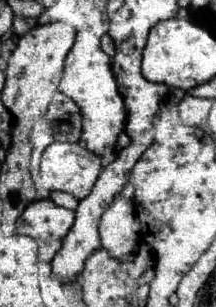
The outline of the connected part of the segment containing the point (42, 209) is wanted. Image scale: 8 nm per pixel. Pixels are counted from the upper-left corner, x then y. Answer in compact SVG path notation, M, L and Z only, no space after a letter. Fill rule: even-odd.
M45 198L45 200L31 202L25 208L21 216L21 226L17 222L17 230L21 234L33 236L35 240L41 240L37 242L41 260L53 260L73 220L75 220L73 210L55 206L49 198Z

